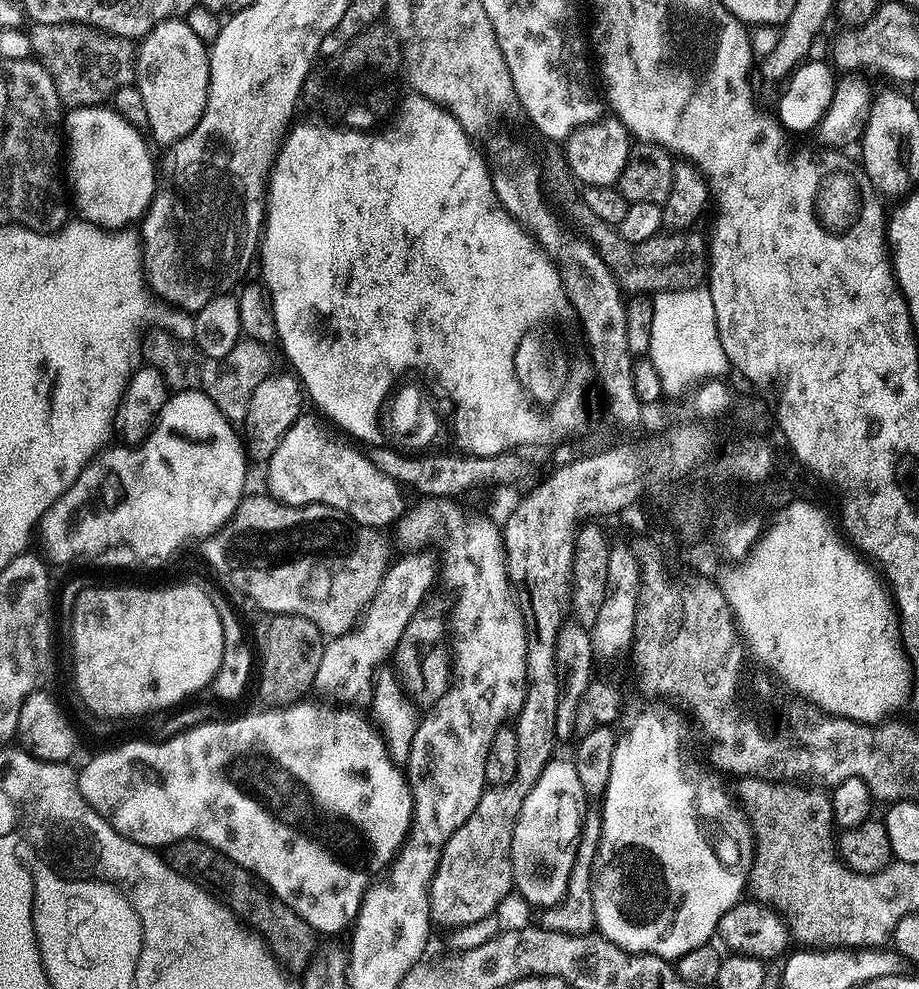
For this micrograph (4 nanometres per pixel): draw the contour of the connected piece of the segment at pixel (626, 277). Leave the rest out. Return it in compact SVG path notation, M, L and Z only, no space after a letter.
M581 203L572 216L571 227L580 228L583 237L611 270L621 289L628 294L655 294L670 292L674 288L695 288L705 279L708 270L706 240L696 230L673 232L650 238L646 242L626 242L613 225L602 222L602 218L590 211L590 206Z

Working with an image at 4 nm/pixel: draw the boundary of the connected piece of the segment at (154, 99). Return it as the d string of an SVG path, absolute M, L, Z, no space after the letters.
M182 18L156 24L139 43L134 82L146 108L151 139L160 146L185 136L201 120L209 94L209 51Z

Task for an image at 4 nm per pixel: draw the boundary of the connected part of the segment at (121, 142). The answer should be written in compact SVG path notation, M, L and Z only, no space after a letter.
M97 106L94 108L68 108L66 115L62 120L62 136L66 141L66 184L70 189L70 200L78 211L79 219L88 220L92 224L97 224L100 227L107 228L124 228L127 227L131 220L139 221L144 213L148 211L148 204L152 201L153 194L156 193L156 177L158 175L157 165L154 163L154 156L148 153L149 141L143 140L141 131L133 124L126 122L124 118L116 113L115 107L112 106Z

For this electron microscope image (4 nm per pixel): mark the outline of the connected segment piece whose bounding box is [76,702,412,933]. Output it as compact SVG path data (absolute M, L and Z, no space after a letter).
M308 703L252 712L249 716L238 717L237 720L220 718L215 722L188 728L163 742L151 744L148 740L132 740L129 744L120 744L117 748L110 749L109 752L100 752L84 769L79 769L76 780L82 798L102 818L106 818L106 822L110 822L115 832L153 850L163 849L175 840L185 840L188 836L195 836L197 840L214 846L219 852L226 854L226 858L238 862L238 866L252 873L269 892L286 902L286 906L297 912L317 933L336 932L355 921L360 901L377 875L375 872L380 867L381 871L391 861L396 849L408 835L412 821L412 794L405 773L389 759L388 751L384 749L384 740L367 719L364 721L358 713L352 712L356 710L335 710L330 706L318 708Z

